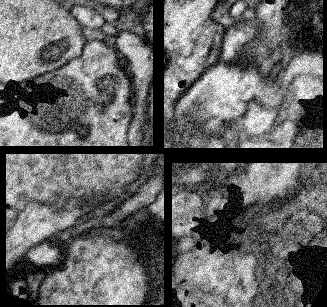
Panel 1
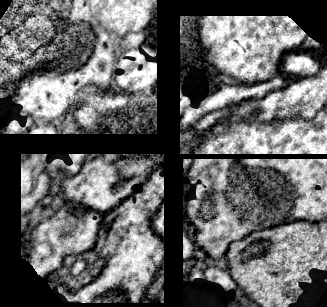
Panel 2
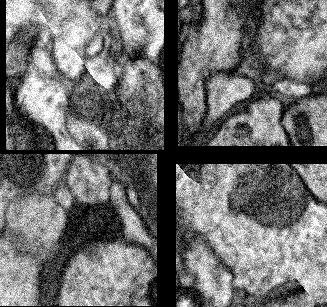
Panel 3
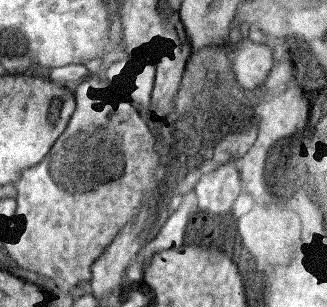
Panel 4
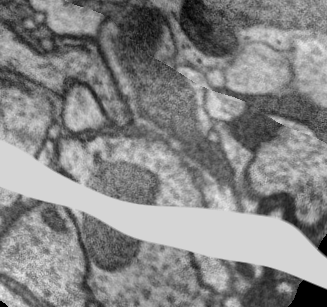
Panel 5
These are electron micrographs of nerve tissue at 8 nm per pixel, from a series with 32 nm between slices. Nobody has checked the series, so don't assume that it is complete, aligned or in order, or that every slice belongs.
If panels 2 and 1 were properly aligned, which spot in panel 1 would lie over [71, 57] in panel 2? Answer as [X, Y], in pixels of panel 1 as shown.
[248, 218]

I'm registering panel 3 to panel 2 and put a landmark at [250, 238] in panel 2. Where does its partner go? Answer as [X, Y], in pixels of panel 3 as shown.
[292, 139]

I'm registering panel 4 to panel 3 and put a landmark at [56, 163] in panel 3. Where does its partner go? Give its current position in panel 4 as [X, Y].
[251, 172]

